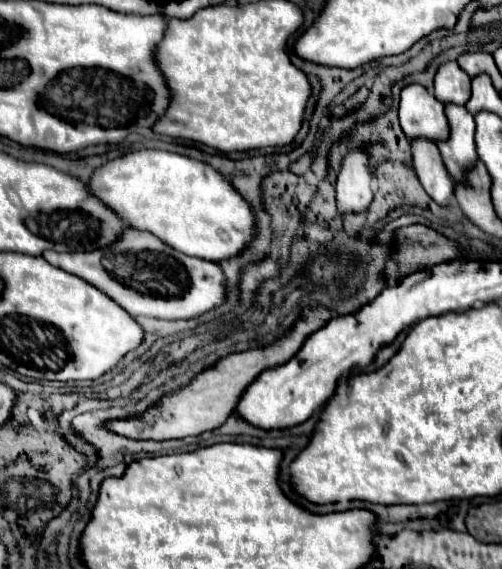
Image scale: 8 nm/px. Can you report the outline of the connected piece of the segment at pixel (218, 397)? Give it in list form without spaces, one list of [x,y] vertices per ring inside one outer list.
[[[310,307],[298,319],[300,325],[296,321],[296,325],[288,333],[288,337],[278,339],[274,345],[270,345],[266,349],[252,349],[246,353],[234,353],[234,355],[224,357],[212,369],[206,369],[204,373],[200,373],[188,387],[164,397],[158,405],[150,407],[144,415],[136,417],[136,419],[126,419],[126,421],[112,421],[110,427],[116,433],[132,437],[132,439],[156,439],[156,441],[182,439],[188,435],[200,435],[204,431],[212,431],[212,429],[220,427],[230,417],[230,413],[236,409],[242,393],[248,389],[248,385],[254,383],[254,379],[262,371],[278,367],[278,365],[286,363],[290,357],[294,357],[294,353],[302,347],[306,337],[312,335],[314,331],[318,331],[322,325],[326,325],[330,317],[332,317],[330,311],[320,309],[320,307]]]

